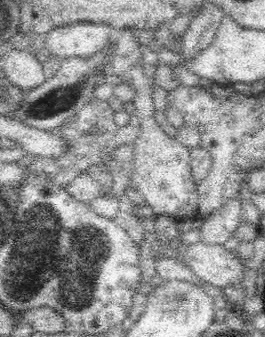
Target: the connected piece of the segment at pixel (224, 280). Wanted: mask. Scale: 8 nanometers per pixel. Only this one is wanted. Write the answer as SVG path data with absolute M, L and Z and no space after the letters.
M201 242L192 243L184 254L184 260L196 278L216 288L241 286L248 267L244 267L245 260L240 259L236 251L222 246L204 246Z

